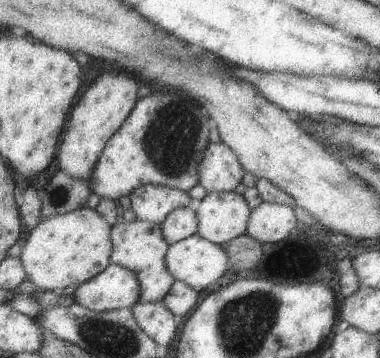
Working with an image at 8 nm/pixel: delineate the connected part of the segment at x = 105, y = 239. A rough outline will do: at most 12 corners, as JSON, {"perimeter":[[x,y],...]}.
{"perimeter":[[82,207],[42,218],[19,256],[61,292],[111,263],[109,222]]}

